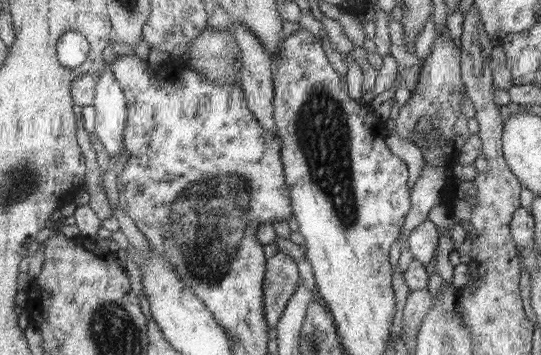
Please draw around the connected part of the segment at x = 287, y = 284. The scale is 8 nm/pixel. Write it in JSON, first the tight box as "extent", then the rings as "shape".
{"extent":[264,252,299,328],"shape":[[[283,252],[268,257],[264,281],[265,320],[274,328],[291,296],[299,287],[297,262]]]}

